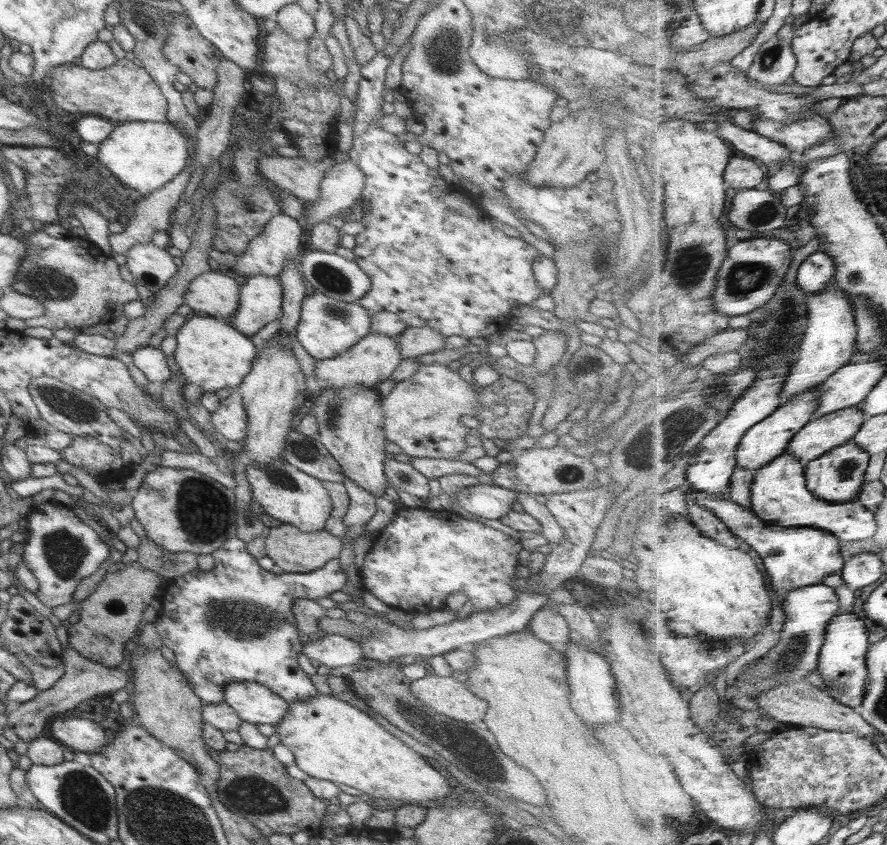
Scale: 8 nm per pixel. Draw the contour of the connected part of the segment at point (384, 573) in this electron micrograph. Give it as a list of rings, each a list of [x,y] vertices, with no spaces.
[[[402,507],[398,509],[393,520],[387,524],[385,528],[382,528],[372,539],[371,546],[365,553],[362,566],[359,569],[360,585],[361,589],[364,589],[368,594],[371,594],[373,598],[377,598],[379,602],[387,604],[387,606],[393,608],[393,610],[401,610],[401,612],[404,612],[405,614],[429,613],[442,609],[444,608],[446,597],[455,592],[462,592],[465,595],[465,598],[467,598],[467,601],[471,604],[471,608],[473,608],[473,613],[491,611],[511,604],[513,598],[515,598],[515,594],[517,594],[517,592],[513,591],[511,585],[518,576],[515,574],[515,568],[518,566],[517,552],[519,552],[519,550],[521,550],[520,541],[509,537],[499,530],[484,525],[479,521],[472,521],[461,517],[457,518],[457,516],[449,514],[449,510],[447,510],[447,520],[445,520],[445,518],[439,518],[435,512],[431,512],[427,508],[410,509]]]

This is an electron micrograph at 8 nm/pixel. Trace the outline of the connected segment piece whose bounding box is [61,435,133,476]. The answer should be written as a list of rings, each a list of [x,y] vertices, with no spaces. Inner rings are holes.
[[[84,435],[73,437],[70,445],[61,450],[61,458],[71,466],[82,468],[90,476],[94,476],[95,472],[109,472],[125,466],[133,467],[121,459],[119,451]]]

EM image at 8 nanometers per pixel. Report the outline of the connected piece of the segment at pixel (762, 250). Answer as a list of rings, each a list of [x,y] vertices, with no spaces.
[[[767,237],[735,243],[729,249],[729,258],[725,259],[721,267],[720,275],[718,276],[718,286],[713,295],[714,305],[718,308],[718,311],[730,317],[743,316],[743,314],[749,314],[749,312],[753,312],[757,308],[764,307],[777,294],[778,288],[785,280],[785,274],[787,274],[789,264],[791,264],[793,246],[787,240]]]

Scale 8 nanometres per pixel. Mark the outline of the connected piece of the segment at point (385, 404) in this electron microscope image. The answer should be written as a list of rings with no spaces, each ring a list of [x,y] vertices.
[[[431,363],[419,365],[409,379],[396,382],[388,395],[380,397],[380,407],[384,437],[399,446],[403,454],[410,458],[455,460],[456,456],[468,447],[465,443],[468,428],[461,424],[459,418],[474,416],[474,410],[478,408],[478,396],[474,391],[474,384],[462,380],[458,372],[448,368],[447,364]]]

